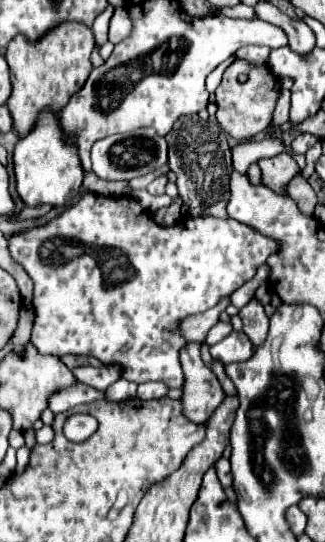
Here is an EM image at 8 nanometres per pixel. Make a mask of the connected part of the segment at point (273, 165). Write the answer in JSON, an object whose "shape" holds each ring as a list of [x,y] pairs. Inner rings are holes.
{"shape":[[[281,153],[281,155],[269,157],[269,159],[259,159],[257,165],[261,167],[263,185],[277,193],[283,193],[283,189],[291,181],[291,177],[299,171],[299,165],[293,161],[293,157],[289,153]]]}

